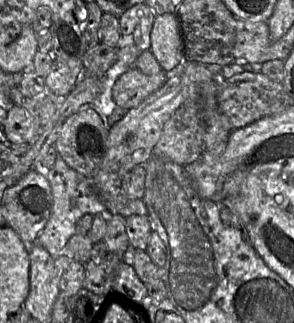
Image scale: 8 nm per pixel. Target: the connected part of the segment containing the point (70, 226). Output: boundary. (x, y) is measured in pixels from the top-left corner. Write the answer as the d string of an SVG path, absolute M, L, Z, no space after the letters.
M59 155L56 158L54 166L49 169L47 179L50 183L53 197L53 207L49 220L47 221L42 232L38 235L36 243L44 247L54 258L58 257L62 253L65 253L65 248L69 239L76 234L76 225L79 219L85 214L98 215L101 214L107 217L108 223L108 213L109 211L105 205L101 202L99 196L95 192L95 189L92 188L88 181L93 181L90 177L85 177L82 174L78 173L76 170L69 167L66 162Z

